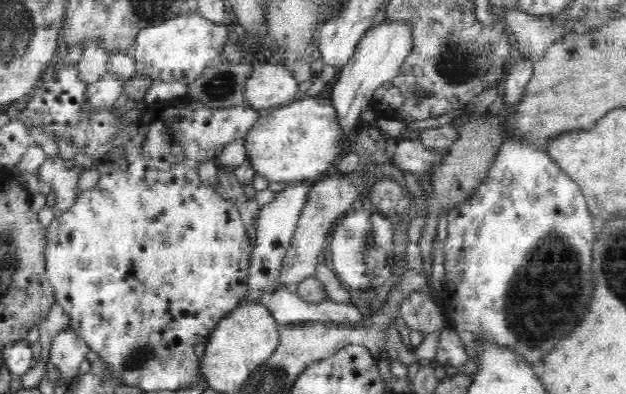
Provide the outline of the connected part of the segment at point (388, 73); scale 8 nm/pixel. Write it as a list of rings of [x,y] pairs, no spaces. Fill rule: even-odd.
[[[385,18],[379,24],[369,26],[369,30],[357,42],[355,52],[351,55],[349,62],[337,73],[337,81],[330,97],[346,130],[351,128],[354,133],[354,127],[361,111],[372,104],[374,90],[377,86],[401,74],[403,63],[411,54],[412,48],[413,27],[410,22]]]

